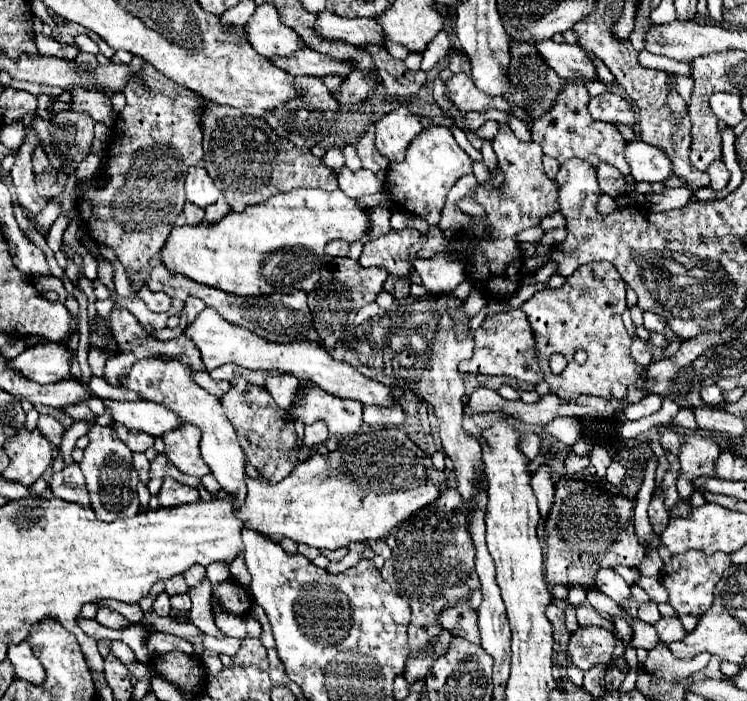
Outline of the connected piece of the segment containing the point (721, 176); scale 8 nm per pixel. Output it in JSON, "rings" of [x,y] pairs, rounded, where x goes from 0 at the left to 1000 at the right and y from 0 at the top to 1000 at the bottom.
{"rings":[[[957,228],[949,240],[946,240],[946,248],[952,254],[952,268],[960,274],[965,268],[971,268],[971,262],[976,260],[976,243],[971,240],[968,228]]]}

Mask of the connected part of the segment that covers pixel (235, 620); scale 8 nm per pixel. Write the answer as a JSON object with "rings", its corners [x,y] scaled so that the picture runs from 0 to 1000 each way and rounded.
{"rings":[[[301,876],[301,884],[288,882],[288,890],[304,907],[315,907],[315,910],[325,910],[328,907],[328,884],[323,879],[307,879],[307,876]]]}

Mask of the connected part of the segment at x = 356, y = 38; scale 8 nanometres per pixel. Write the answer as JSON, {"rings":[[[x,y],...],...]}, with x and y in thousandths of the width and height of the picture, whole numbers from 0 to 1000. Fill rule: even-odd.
{"rings":[[[432,17],[422,34],[422,43],[432,54],[459,57],[475,66],[486,63],[513,63],[515,46],[499,26],[456,26],[443,17]]]}

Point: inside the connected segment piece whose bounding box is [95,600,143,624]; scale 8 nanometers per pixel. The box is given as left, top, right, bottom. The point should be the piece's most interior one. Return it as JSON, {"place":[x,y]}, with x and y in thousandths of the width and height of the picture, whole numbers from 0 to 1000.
{"place":[178,874]}

